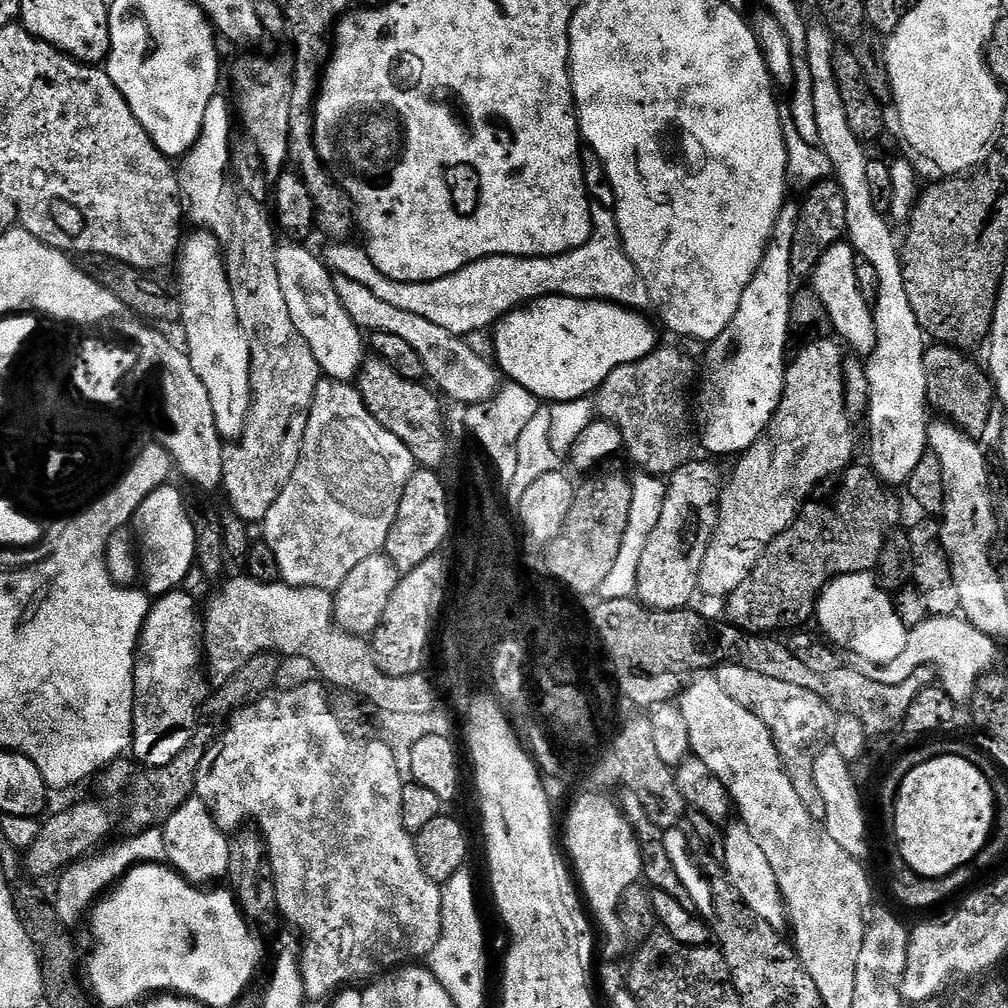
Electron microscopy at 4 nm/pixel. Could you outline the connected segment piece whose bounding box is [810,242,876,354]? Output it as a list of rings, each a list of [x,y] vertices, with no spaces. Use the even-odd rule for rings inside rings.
[[[841,242],[830,246],[830,250],[822,254],[815,272],[810,277],[810,287],[818,294],[818,298],[822,298],[826,311],[830,314],[832,332],[845,345],[848,343],[850,347],[868,354],[876,346],[876,317],[870,307],[870,300],[863,296],[859,288],[857,263],[856,250],[851,243]]]

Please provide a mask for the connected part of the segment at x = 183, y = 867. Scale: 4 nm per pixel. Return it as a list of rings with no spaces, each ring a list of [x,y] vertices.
[[[193,798],[178,806],[174,814],[163,825],[164,854],[167,863],[186,880],[197,886],[208,886],[220,882],[228,875],[230,862],[229,837],[214,822],[206,802]]]

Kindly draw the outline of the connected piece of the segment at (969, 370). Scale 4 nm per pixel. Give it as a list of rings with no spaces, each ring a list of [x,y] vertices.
[[[933,343],[924,350],[924,373],[928,387],[928,402],[933,409],[941,412],[947,423],[956,425],[969,436],[980,438],[988,419],[992,416],[994,405],[994,385],[985,369],[972,360],[967,360],[965,353],[948,344]]]

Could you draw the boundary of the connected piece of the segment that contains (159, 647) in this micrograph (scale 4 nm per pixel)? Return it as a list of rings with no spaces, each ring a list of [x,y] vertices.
[[[185,590],[168,592],[149,607],[148,618],[140,636],[134,670],[134,706],[132,707],[132,747],[130,756],[135,763],[145,768],[161,768],[178,754],[188,752],[196,729],[201,723],[200,707],[209,699],[209,677],[206,675],[206,653],[204,651],[204,621],[202,608]]]

